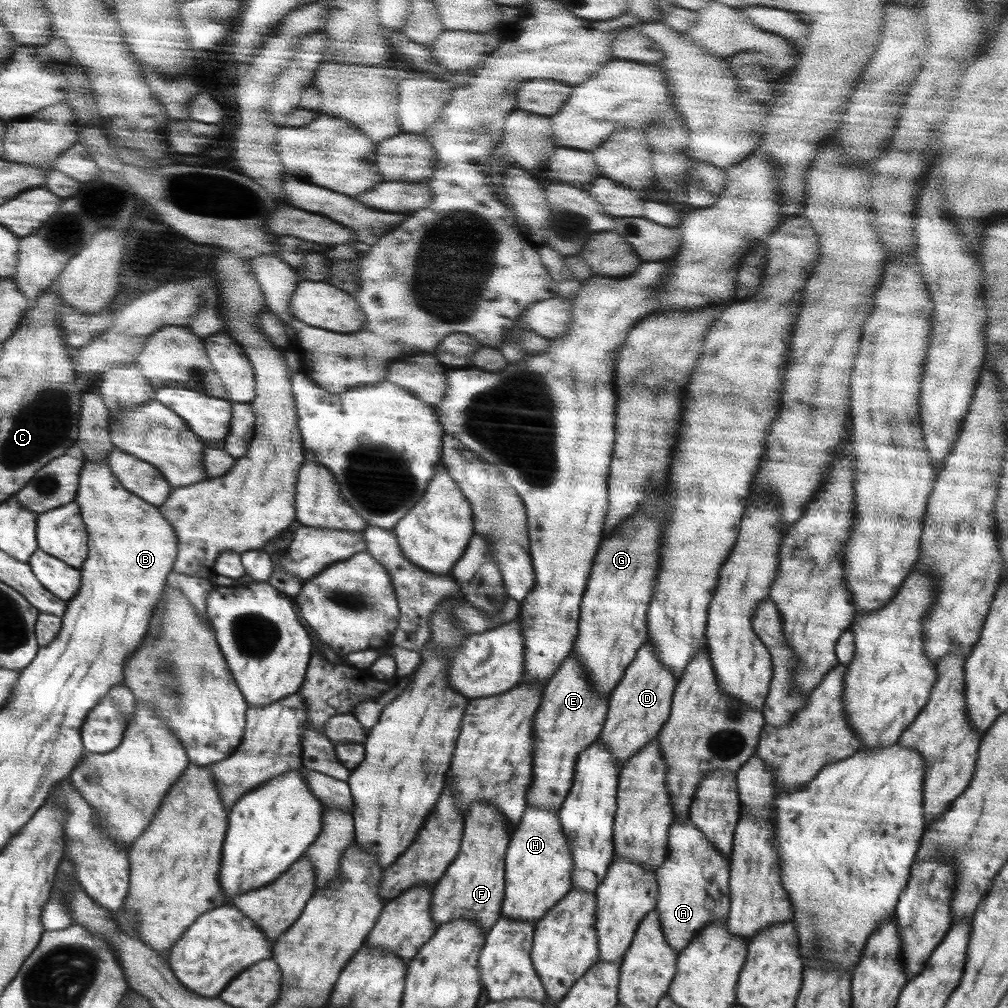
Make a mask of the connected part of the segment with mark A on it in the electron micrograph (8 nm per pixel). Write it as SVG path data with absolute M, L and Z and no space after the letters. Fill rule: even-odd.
M689 818L673 821L669 830L669 848L666 860L656 872L660 895L657 906L662 928L670 947L682 952L708 923L726 921L732 907L729 878L731 860L714 848L710 840Z

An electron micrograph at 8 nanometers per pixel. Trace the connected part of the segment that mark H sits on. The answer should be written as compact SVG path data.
M528 806L512 832L505 857L505 900L501 916L537 922L572 891L572 847L562 832L559 811Z

